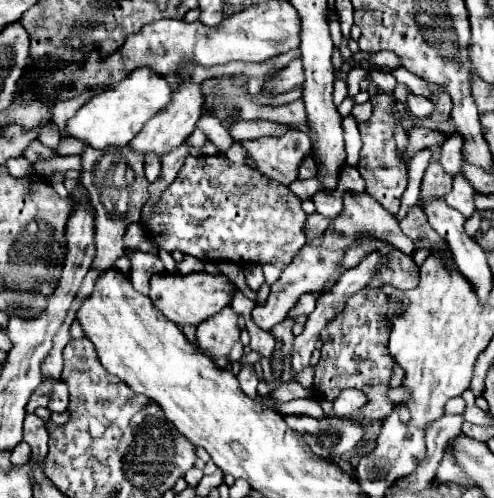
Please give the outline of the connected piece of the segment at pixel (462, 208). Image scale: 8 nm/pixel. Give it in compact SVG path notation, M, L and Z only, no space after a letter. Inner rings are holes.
M456 174L454 176L454 182L452 182L452 190L446 194L444 200L446 200L448 206L452 206L458 212L462 212L464 218L470 218L472 212L476 210L474 196L476 196L474 186L462 174Z

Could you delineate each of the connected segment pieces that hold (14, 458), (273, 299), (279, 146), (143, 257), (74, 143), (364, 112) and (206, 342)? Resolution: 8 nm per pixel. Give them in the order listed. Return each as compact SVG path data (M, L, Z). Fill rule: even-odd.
M24 441L20 442L11 453L10 461L12 465L21 466L22 464L26 464L26 462L28 462L28 458L30 457L30 453L30 446Z
M351 192L344 194L344 203L342 214L336 218L334 226L328 228L328 232L324 234L324 238L316 240L316 242L306 242L306 246L296 254L296 258L292 260L292 266L288 266L280 278L272 284L272 292L268 296L268 300L264 304L256 304L252 310L252 320L262 328L262 330L272 330L278 322L282 322L286 318L286 312L298 302L298 298L306 292L318 292L324 290L324 286L330 282L330 278L340 276L342 274L342 258L346 254L346 250L354 244L354 242L362 242L366 238L370 240L380 240L386 244L396 246L398 250L412 254L414 252L414 244L408 236L402 234L398 220L386 212L376 200L372 200L367 193L362 193L364 202L356 200L351 194L360 194Z
M288 128L282 136L266 136L242 144L254 158L260 172L266 174L272 182L284 186L296 180L296 168L312 146L308 134L300 134L294 128Z
M128 250L128 258L130 258L130 278L132 284L136 286L136 290L140 290L142 294L148 294L148 278L152 274L160 274L164 272L164 264L156 254L150 252L142 252L142 250Z
M66 136L60 140L60 146L56 148L56 154L62 154L62 156L70 156L70 154L82 154L88 146L78 140L78 138L72 138L72 136Z
M367 101L362 104L355 104L351 114L355 117L358 123L367 121L373 112L372 104L370 101Z
M222 310L200 322L196 328L196 340L200 350L210 354L220 368L226 368L230 362L240 362L242 358L240 326L234 310Z

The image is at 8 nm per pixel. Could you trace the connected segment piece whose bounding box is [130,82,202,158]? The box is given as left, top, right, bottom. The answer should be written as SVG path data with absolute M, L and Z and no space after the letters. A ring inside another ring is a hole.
M184 82L174 90L174 96L172 96L172 102L168 104L168 110L164 110L164 114L156 114L156 118L152 118L152 122L148 122L148 126L144 126L144 130L130 142L130 148L142 156L154 154L154 156L162 158L164 154L178 148L192 134L200 116L202 116L200 84Z

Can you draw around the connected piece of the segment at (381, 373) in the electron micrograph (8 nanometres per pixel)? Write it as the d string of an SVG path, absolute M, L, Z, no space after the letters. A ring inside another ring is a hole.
M362 288L348 298L346 308L322 330L322 356L314 366L314 384L318 396L334 400L342 390L356 388L362 390L384 382L390 386L392 376L392 358L388 354L388 336L390 330L384 324L384 314L388 310L388 296L380 288Z

